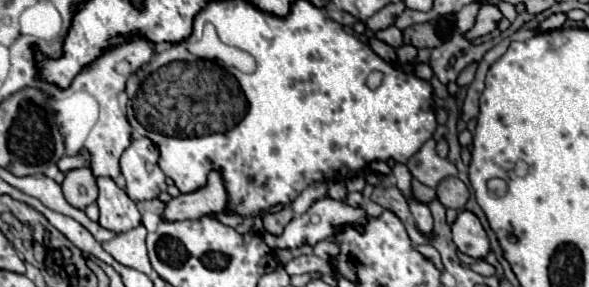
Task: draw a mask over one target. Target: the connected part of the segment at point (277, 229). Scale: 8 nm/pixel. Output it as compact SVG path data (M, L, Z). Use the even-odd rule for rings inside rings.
M267 212L267 214L263 216L263 226L265 226L265 232L269 232L269 234L273 234L273 236L279 236L279 234L283 232L283 226L277 222L277 218L275 218L273 212Z

